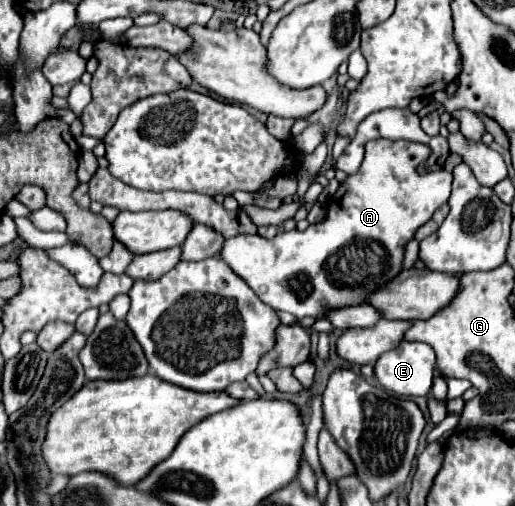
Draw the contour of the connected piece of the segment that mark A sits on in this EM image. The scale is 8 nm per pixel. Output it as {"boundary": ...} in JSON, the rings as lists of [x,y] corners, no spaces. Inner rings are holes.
{"boundary":[[[374,140],[366,144],[366,156],[360,170],[340,182],[336,194],[328,202],[326,218],[318,224],[308,226],[304,232],[290,230],[278,232],[272,240],[258,234],[238,234],[224,242],[224,262],[242,276],[248,286],[274,310],[290,312],[296,318],[324,318],[330,310],[360,306],[368,302],[368,296],[386,286],[402,272],[404,248],[414,232],[432,218],[432,214],[450,198],[452,174],[436,170],[426,176],[416,172],[418,164],[426,162],[430,148],[408,140]]]}

